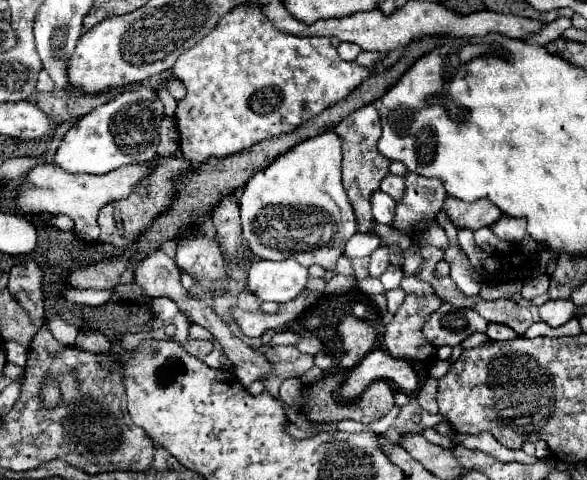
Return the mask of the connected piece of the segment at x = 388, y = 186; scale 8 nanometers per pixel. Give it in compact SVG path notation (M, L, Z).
M386 174L382 184L380 184L380 190L390 194L394 198L396 204L400 204L400 200L404 198L404 182L406 182L406 176L394 176L394 174Z

